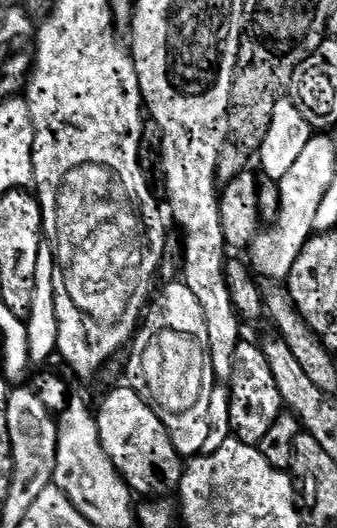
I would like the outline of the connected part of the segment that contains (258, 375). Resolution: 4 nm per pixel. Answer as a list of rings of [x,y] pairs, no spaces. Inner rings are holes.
[[[240,342],[237,346],[231,363],[229,387],[231,387],[231,405],[227,408],[227,416],[231,419],[232,430],[235,431],[232,432],[234,439],[240,440],[243,444],[258,446],[261,438],[269,434],[283,408],[283,399],[273,380],[273,371],[270,370],[270,364],[258,343]]]

